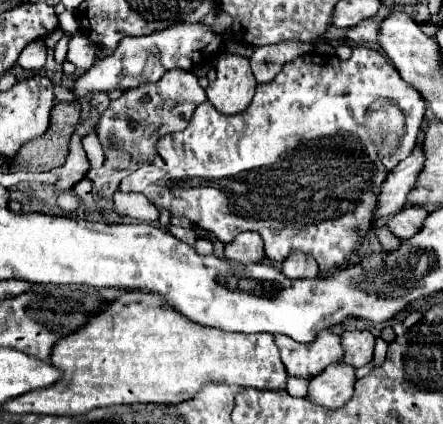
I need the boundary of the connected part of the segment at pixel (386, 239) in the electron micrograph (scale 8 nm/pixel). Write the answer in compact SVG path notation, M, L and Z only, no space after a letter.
M377 228L375 234L377 234L379 242L383 244L383 248L385 248L387 252L393 252L393 250L397 250L397 248L401 246L401 238L395 238L387 228Z

